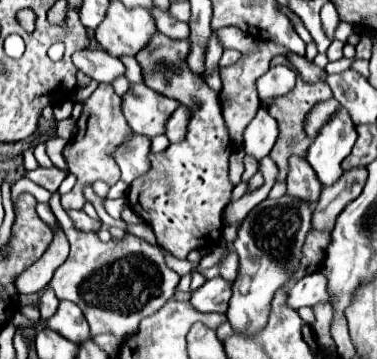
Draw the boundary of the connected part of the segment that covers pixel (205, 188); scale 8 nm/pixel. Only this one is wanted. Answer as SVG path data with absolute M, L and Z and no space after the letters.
M157 32L151 44L135 56L143 68L143 80L151 90L179 100L193 112L185 140L171 144L161 154L149 154L151 170L129 188L129 206L143 208L133 210L153 228L157 244L177 258L187 258L191 250L209 248L221 240L223 208L229 204L233 192L227 164L233 142L221 116L219 96L201 76L189 70L187 54L189 40L171 40Z

